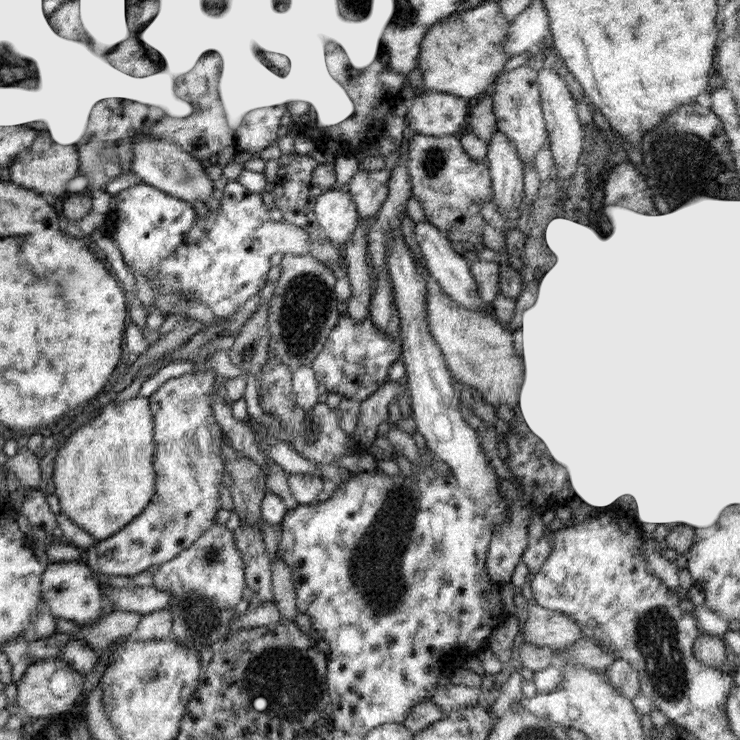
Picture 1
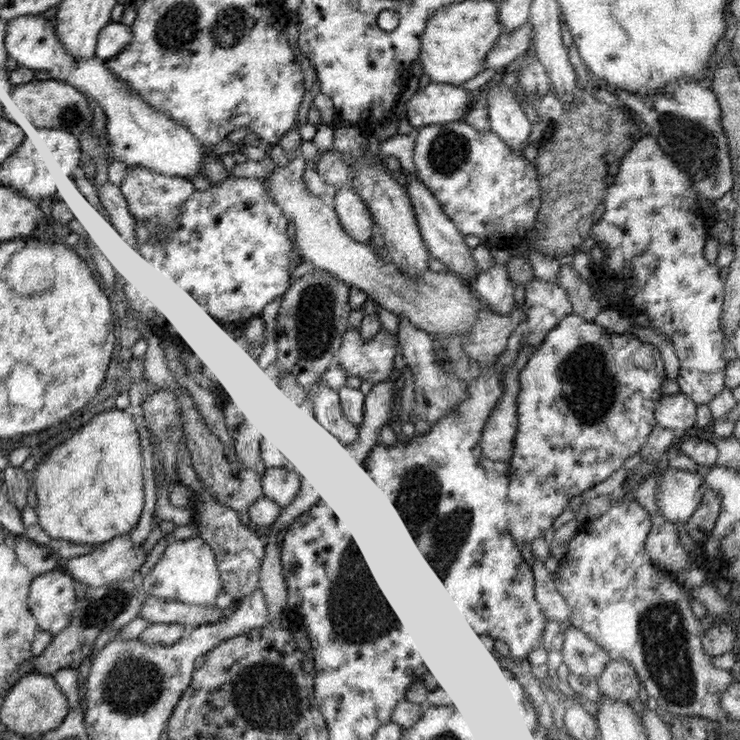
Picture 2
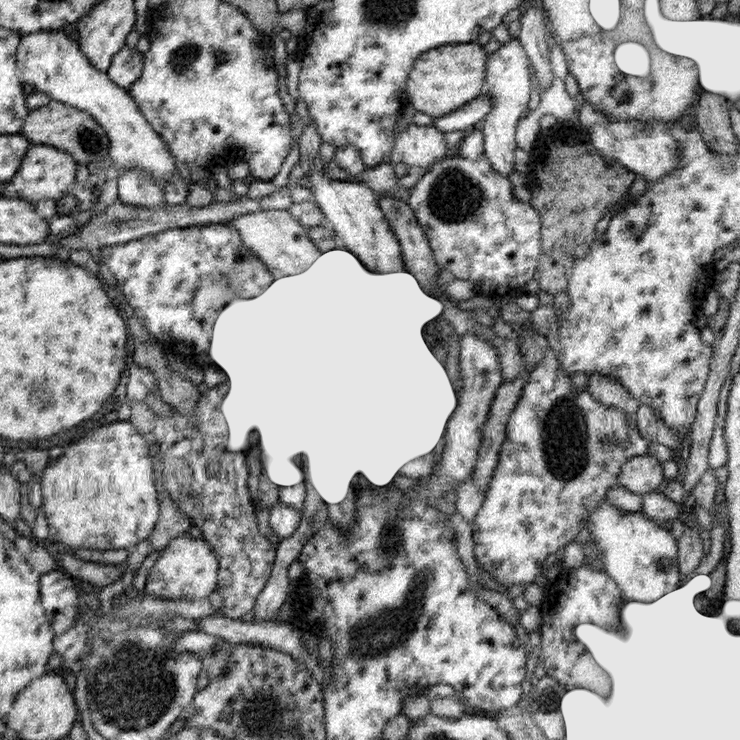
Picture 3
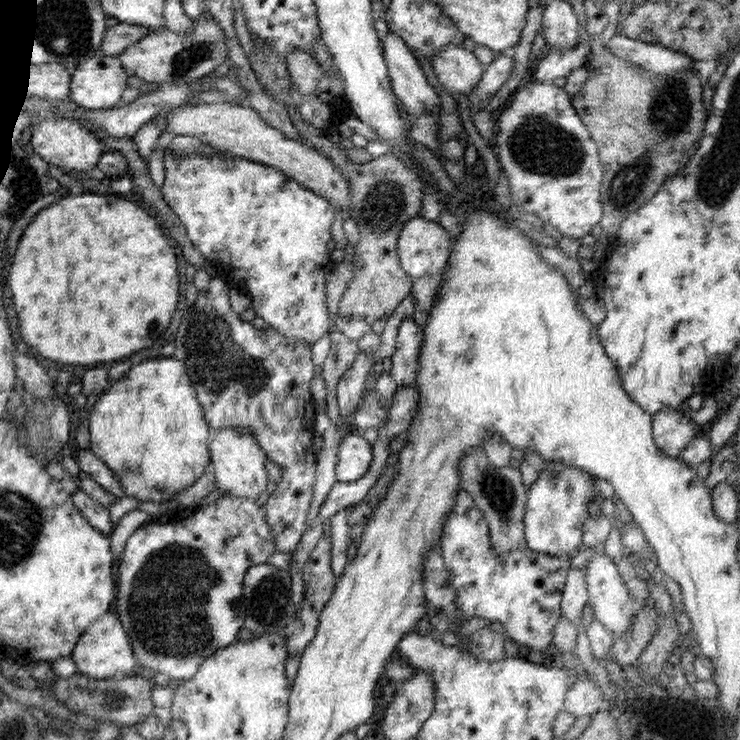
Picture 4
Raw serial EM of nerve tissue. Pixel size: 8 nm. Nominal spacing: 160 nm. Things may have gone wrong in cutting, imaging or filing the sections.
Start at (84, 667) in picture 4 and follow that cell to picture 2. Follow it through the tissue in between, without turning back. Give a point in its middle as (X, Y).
(36, 704)

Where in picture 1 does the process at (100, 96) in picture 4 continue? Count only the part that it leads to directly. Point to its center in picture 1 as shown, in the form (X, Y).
(48, 170)

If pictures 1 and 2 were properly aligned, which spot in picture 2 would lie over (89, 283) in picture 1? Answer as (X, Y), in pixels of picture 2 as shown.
(80, 290)

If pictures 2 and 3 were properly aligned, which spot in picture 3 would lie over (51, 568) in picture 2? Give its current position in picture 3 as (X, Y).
(61, 572)

